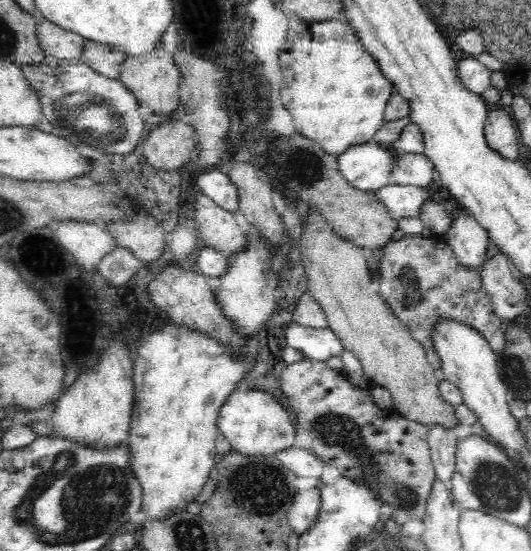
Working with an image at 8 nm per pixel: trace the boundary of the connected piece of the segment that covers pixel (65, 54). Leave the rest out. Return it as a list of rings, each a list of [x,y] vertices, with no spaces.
[[[38,18],[36,27],[39,44],[41,44],[46,55],[61,60],[80,58],[83,37],[68,30],[63,30],[60,26],[43,18]]]

